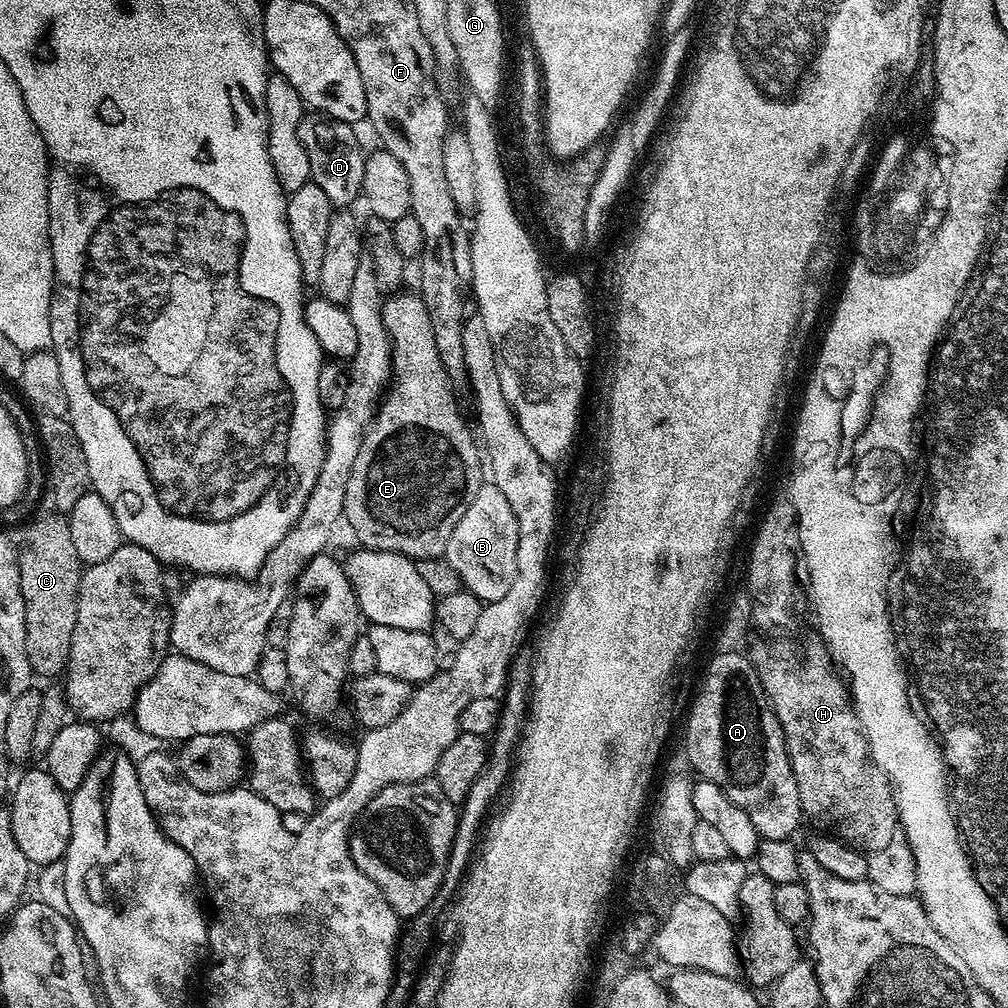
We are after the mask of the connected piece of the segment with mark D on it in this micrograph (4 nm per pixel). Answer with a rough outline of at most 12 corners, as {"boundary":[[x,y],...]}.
{"boundary":[[305,114],[311,183],[336,210],[363,193],[366,152],[353,125]]}

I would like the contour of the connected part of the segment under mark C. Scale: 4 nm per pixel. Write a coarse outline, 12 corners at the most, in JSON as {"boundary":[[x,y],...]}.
{"boundary":[[37,515],[19,541],[26,654],[68,667],[82,565],[67,519]]}

